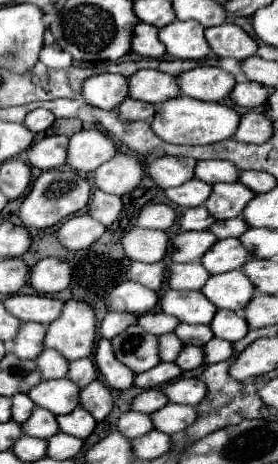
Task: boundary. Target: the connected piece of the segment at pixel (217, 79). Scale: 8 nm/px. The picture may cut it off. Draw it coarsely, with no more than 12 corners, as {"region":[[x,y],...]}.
{"region":[[220,67],[180,73],[180,95],[222,101],[236,79]]}

